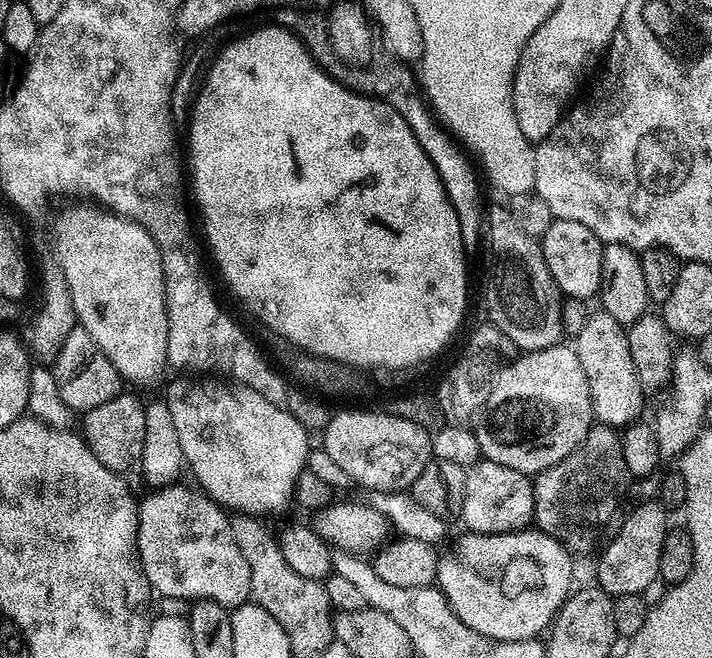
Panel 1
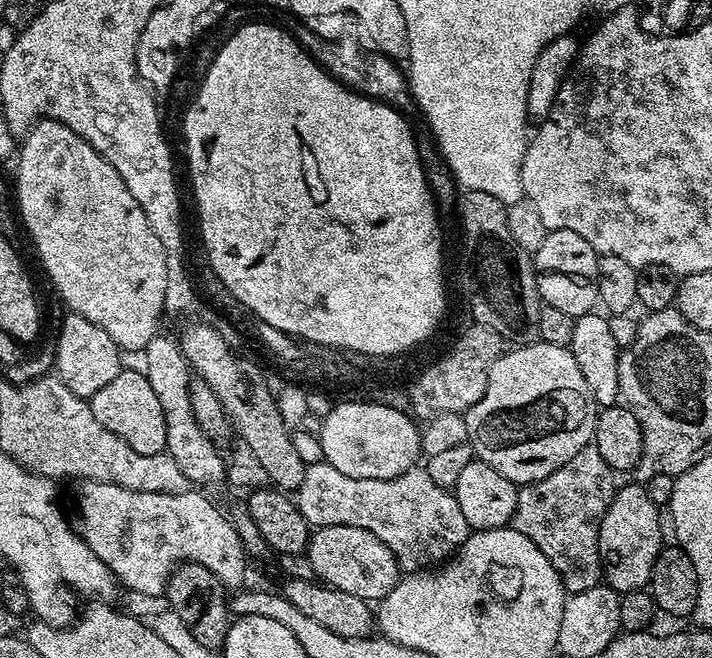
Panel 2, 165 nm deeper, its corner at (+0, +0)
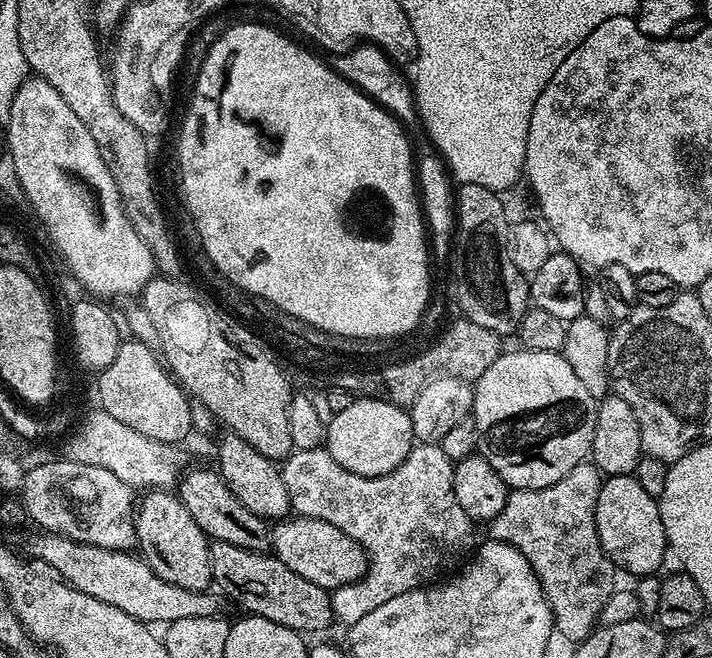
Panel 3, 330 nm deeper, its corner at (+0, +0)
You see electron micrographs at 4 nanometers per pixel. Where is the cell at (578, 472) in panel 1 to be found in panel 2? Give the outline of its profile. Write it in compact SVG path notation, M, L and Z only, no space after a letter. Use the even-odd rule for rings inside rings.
M595 443L582 446L570 462L566 462L554 474L536 480L533 484L525 484L518 491L518 506L512 516L511 527L520 531L538 546L542 554L551 560L561 574L565 593L581 592L597 587L602 580L600 563L600 527L606 510L612 504L612 498L618 491L617 477L614 475L606 458L598 454Z

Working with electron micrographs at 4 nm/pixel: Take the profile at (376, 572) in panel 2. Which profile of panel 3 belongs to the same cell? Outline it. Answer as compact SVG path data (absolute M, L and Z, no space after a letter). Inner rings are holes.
M297 515L295 517L296 520L292 519L285 519L271 529L271 551L283 564L290 566L290 570L302 574L302 578L314 582L314 586L322 586L329 590L352 584L364 575L368 566L368 555L364 553L364 548L361 544L354 542L354 538L350 538L350 534L338 530L338 526L330 526L330 522L322 522L313 516Z

